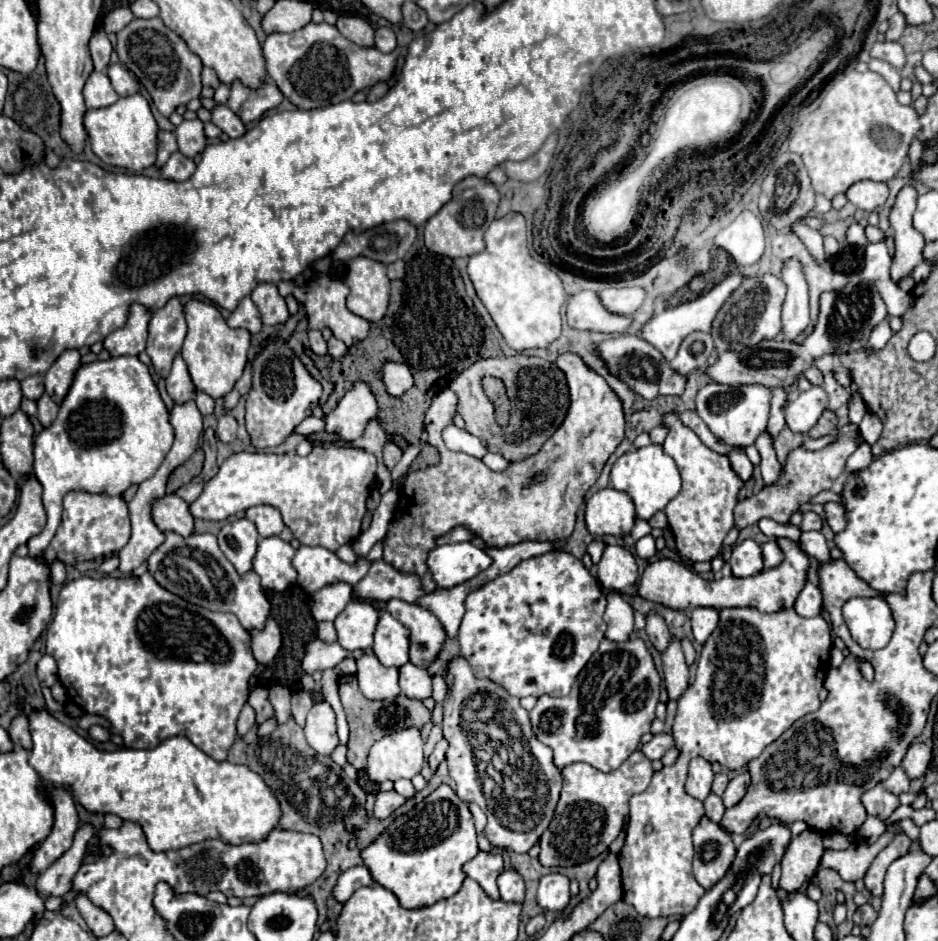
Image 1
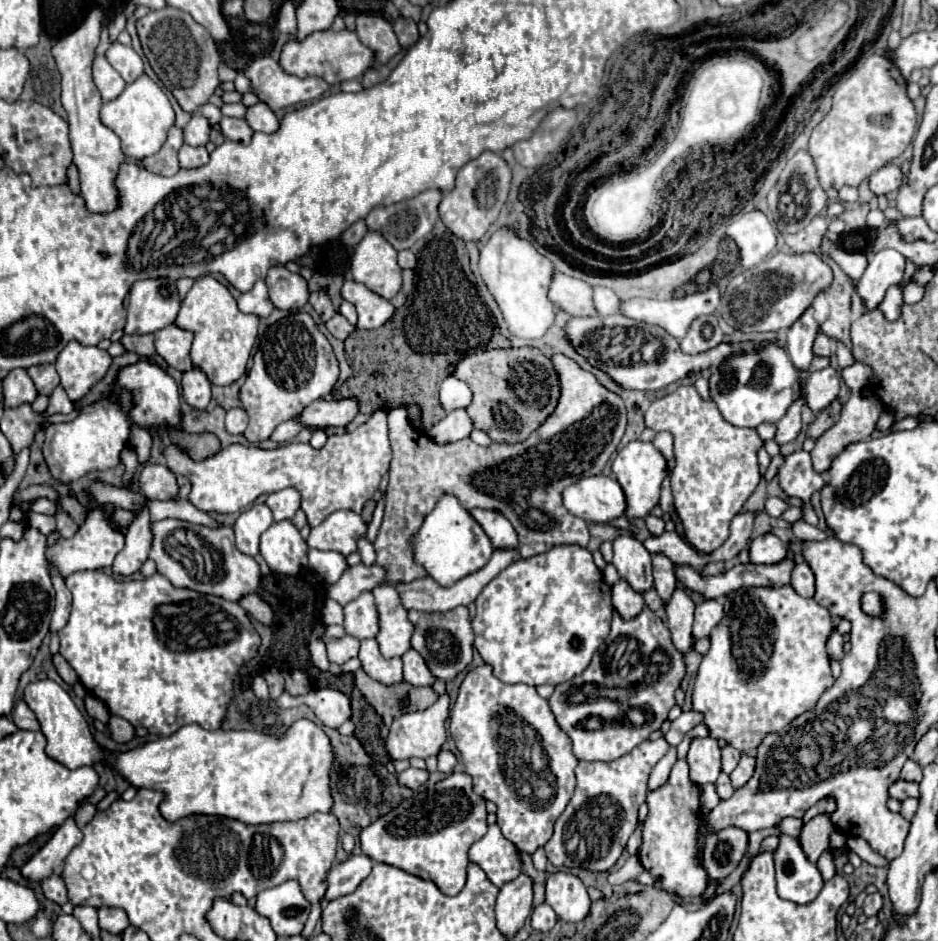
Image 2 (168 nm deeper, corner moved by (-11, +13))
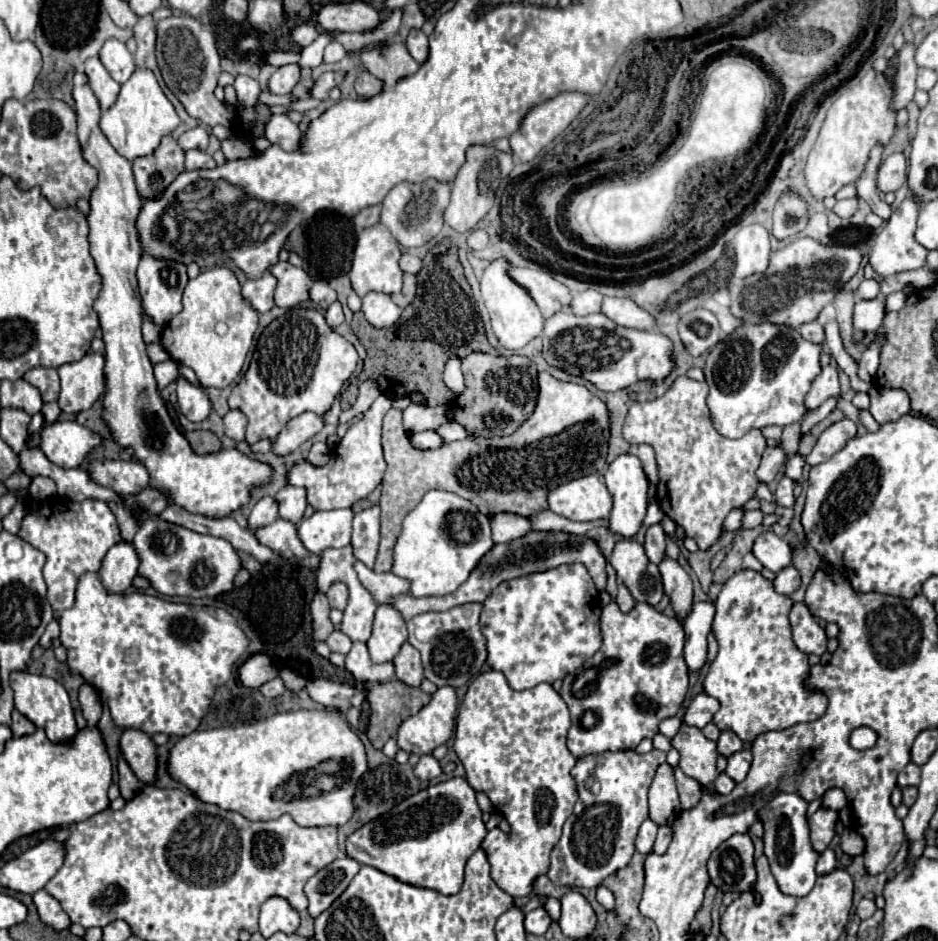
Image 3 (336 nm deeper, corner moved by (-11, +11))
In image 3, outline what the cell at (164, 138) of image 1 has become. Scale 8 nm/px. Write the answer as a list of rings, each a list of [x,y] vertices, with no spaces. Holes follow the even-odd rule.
[[[171,135],[161,139],[161,145],[149,155],[133,161],[133,175],[137,191],[141,197],[159,195],[181,171],[185,161],[185,151],[179,149],[177,141]]]

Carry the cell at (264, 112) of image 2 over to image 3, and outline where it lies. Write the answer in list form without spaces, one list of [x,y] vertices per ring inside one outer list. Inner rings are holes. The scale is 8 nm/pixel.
[[[271,115],[271,119],[265,123],[265,137],[271,143],[281,145],[285,151],[299,149],[301,141],[301,129],[297,123],[293,123],[287,115]]]

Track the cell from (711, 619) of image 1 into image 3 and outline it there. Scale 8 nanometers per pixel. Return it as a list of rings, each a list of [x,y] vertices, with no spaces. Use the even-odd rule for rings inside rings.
[[[709,601],[695,603],[693,613],[685,619],[685,661],[691,671],[701,669],[707,661],[707,635],[715,617],[715,605]]]

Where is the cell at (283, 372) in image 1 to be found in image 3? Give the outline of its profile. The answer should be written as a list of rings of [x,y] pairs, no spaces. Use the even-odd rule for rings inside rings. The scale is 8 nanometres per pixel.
[[[291,309],[261,333],[251,365],[229,395],[229,407],[247,415],[249,445],[259,439],[275,439],[289,419],[303,411],[325,415],[357,367],[357,351],[337,335],[317,309]]]

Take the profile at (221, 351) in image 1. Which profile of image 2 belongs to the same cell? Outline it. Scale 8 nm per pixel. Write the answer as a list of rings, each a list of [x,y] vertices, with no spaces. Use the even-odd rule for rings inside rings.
[[[211,275],[195,279],[175,319],[175,325],[179,329],[191,331],[195,335],[189,355],[193,359],[193,365],[199,367],[213,385],[231,385],[245,375],[251,347],[257,337],[257,323],[259,317],[241,313],[229,289]]]

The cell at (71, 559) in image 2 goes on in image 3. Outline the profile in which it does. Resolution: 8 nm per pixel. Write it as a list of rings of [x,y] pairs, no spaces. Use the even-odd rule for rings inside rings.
[[[97,499],[83,503],[75,501],[45,501],[37,513],[27,513],[19,537],[45,553],[43,579],[47,583],[47,597],[53,611],[63,611],[73,605],[77,579],[85,571],[99,571],[107,551],[121,539],[117,519],[111,507]]]

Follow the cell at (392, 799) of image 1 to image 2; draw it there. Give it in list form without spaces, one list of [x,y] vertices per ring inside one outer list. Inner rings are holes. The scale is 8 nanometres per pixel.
[[[409,767],[407,771],[399,773],[399,783],[403,783],[405,787],[411,787],[411,789],[421,787],[427,779],[429,779],[429,771],[427,769],[413,769],[413,767]]]

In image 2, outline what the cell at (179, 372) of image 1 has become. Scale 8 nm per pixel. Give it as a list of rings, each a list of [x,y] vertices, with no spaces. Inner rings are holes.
[[[191,369],[191,371],[183,373],[181,393],[183,393],[185,403],[189,403],[193,409],[203,411],[211,401],[211,383],[203,375],[203,371]]]

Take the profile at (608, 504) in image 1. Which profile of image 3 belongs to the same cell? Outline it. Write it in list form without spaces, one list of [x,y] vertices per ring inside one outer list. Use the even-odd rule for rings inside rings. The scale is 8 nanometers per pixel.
[[[585,475],[559,485],[547,501],[551,511],[571,521],[595,521],[611,515],[611,493],[599,475]]]

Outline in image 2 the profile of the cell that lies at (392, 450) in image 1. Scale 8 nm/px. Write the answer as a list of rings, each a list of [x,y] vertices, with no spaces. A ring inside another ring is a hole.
[[[553,355],[551,363],[561,387],[557,407],[523,443],[501,447],[499,443],[491,443],[483,447],[471,439],[461,439],[441,447],[425,433],[415,433],[413,439],[413,427],[407,421],[405,407],[389,411],[393,461],[385,491],[385,515],[375,539],[377,565],[387,571],[387,583],[393,585],[427,575],[423,567],[415,567],[407,539],[419,529],[423,515],[435,507],[439,495],[455,495],[467,509],[481,507],[507,515],[519,535],[519,553],[523,559],[557,545],[587,547],[587,523],[563,509],[561,491],[583,477],[603,471],[625,433],[627,417],[619,395],[599,385],[575,361],[565,355]]]

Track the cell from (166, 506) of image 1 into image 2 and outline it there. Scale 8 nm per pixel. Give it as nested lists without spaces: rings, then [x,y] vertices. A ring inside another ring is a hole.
[[[147,463],[139,473],[139,491],[149,499],[175,499],[177,495],[177,481],[175,475],[165,465]]]

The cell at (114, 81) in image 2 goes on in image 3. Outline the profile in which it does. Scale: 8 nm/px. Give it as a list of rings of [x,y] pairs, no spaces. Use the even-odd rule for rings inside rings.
[[[91,57],[89,61],[85,61],[83,71],[87,73],[89,85],[91,85],[93,93],[95,93],[97,99],[99,99],[101,111],[107,111],[107,109],[115,103],[121,85],[109,75],[109,71],[107,71],[105,65],[99,61],[99,57]]]

